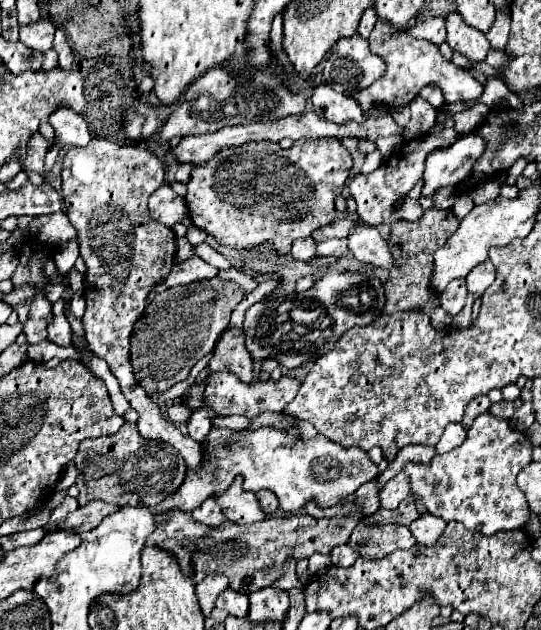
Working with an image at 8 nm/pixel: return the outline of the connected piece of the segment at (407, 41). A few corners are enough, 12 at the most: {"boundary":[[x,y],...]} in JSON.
{"boundary":[[376,22],[368,42],[386,74],[356,100],[410,104],[420,84],[446,102],[478,100],[484,86],[436,44]]}

